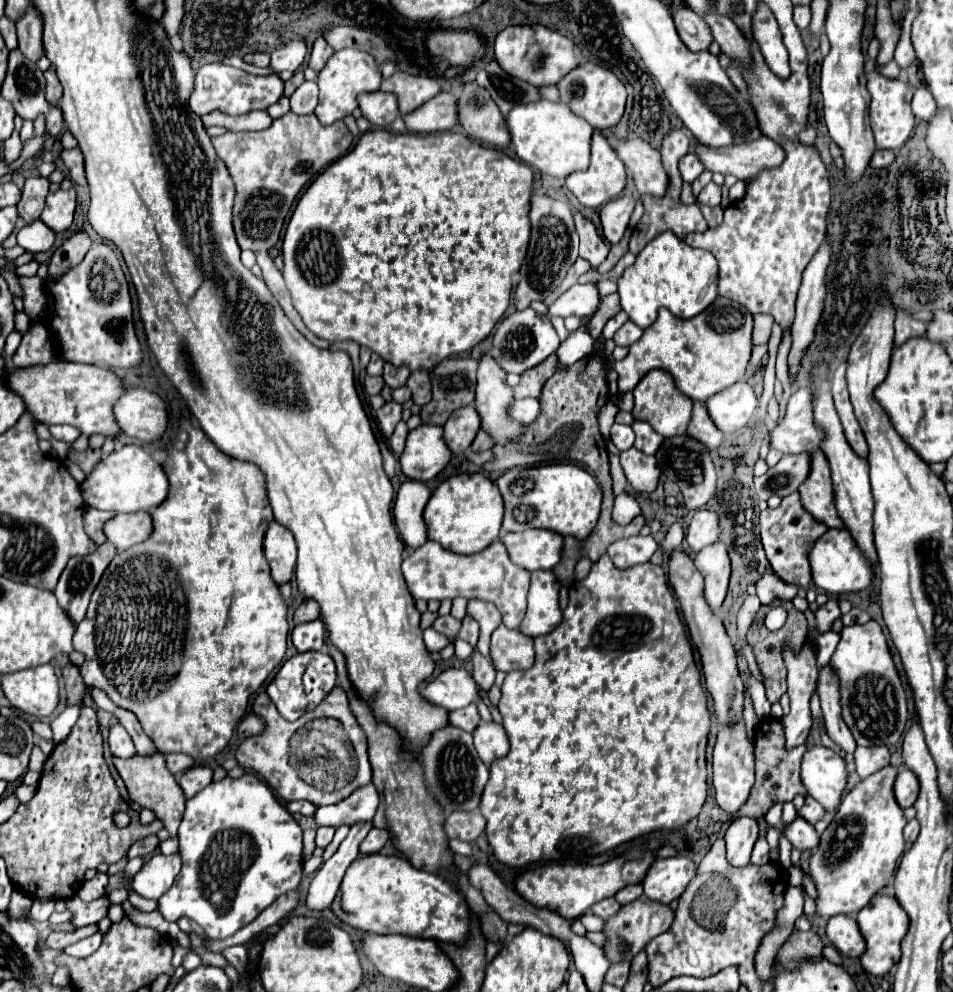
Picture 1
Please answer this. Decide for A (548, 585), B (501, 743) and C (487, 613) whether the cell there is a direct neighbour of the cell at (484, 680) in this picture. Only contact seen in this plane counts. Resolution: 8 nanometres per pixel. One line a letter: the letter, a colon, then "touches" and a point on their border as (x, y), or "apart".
A: apart
B: apart
C: touches (481, 653)

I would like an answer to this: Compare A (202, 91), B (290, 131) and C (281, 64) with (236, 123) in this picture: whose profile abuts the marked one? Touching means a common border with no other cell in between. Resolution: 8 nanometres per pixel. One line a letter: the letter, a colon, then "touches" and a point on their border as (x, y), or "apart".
A: touches (234, 115)
B: touches (251, 130)
C: apart

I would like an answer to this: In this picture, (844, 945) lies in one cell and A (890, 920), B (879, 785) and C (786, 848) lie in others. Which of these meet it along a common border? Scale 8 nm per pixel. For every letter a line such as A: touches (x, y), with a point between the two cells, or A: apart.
A: touches (861, 936)
B: touches (841, 915)
C: apart

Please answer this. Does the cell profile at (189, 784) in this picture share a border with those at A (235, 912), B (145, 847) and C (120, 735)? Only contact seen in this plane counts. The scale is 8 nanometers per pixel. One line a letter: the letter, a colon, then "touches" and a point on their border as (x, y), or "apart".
A: touches (200, 790)
B: apart
C: apart

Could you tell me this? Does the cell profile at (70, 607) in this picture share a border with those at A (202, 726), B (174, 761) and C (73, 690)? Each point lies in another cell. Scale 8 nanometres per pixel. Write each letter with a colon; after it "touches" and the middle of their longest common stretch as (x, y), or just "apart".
A: touches (95, 589)
B: apart
C: apart

